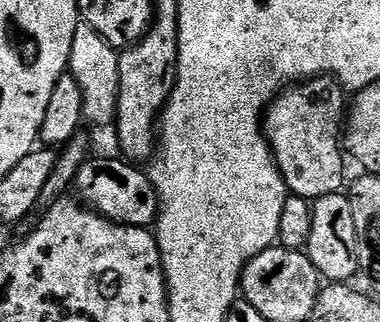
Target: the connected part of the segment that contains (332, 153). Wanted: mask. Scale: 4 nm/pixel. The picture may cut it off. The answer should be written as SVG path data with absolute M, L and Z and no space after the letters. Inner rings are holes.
M313 77L303 85L292 85L278 95L268 111L269 146L280 172L284 174L284 183L289 192L300 199L315 201L334 195L345 190L344 161L345 152L342 150L342 128L346 123L346 101L344 105L345 88L341 87L331 77Z

